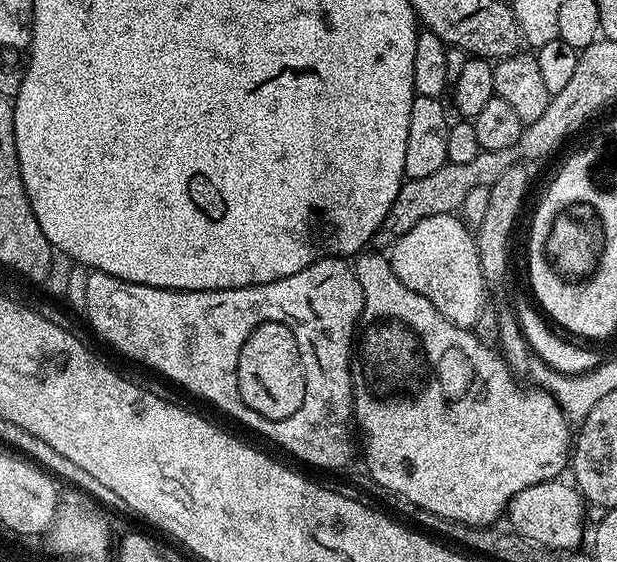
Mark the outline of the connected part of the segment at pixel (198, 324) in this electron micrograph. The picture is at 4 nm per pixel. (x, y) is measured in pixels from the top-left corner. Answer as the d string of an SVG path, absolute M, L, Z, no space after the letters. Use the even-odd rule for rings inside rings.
M329 257L320 259L317 263L311 263L306 269L302 269L298 273L294 273L290 277L282 277L278 281L270 281L262 285L254 285L253 287L239 287L238 289L218 289L217 291L168 291L165 287L147 287L146 285L138 285L137 283L127 283L124 279L119 279L113 275L107 275L101 271L92 271L86 281L86 301L83 310L88 311L88 319L92 322L92 327L113 347L116 351L121 351L128 359L133 359L136 363L145 363L152 371L157 371L160 375L165 375L172 383L177 383L180 387L185 387L192 395L197 395L200 399L205 399L208 403L213 403L220 411L225 411L232 419L237 419L240 423L245 423L253 433L259 432L260 427L265 424L265 419L254 411L250 411L244 406L242 397L239 395L238 389L238 357L239 351L242 349L246 333L250 332L255 324L262 322L280 322L286 324L297 337L297 341L302 341L302 345L312 347L312 349L322 349L316 353L322 353L328 359L336 359L336 361L328 361L333 365L342 364L346 351L346 343L354 343L354 336L358 331L360 314L364 308L364 298L362 297L362 285L358 285L358 277L351 262L345 261L340 257ZM312 329L318 329L316 337L314 333L310 333ZM326 335L330 337L330 343L318 347L312 339L326 339Z

